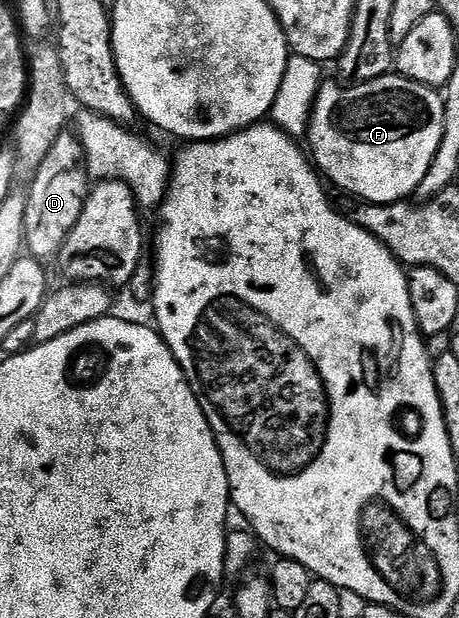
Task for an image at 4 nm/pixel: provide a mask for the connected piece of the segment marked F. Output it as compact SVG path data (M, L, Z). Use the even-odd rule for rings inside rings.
M400 74L348 86L336 83L322 83L309 119L308 151L318 173L337 190L366 204L408 201L443 138L442 93Z

